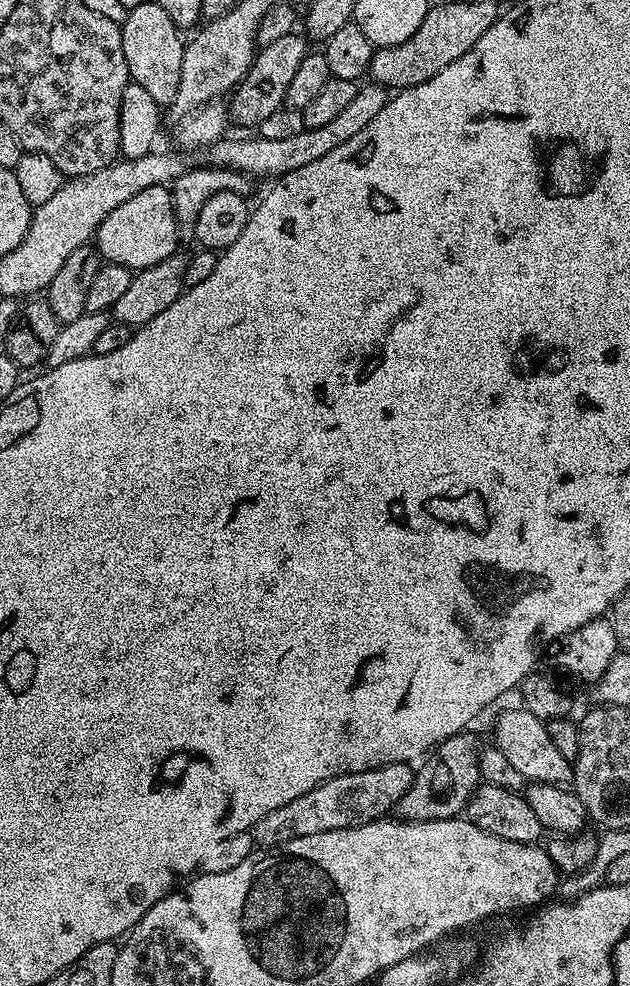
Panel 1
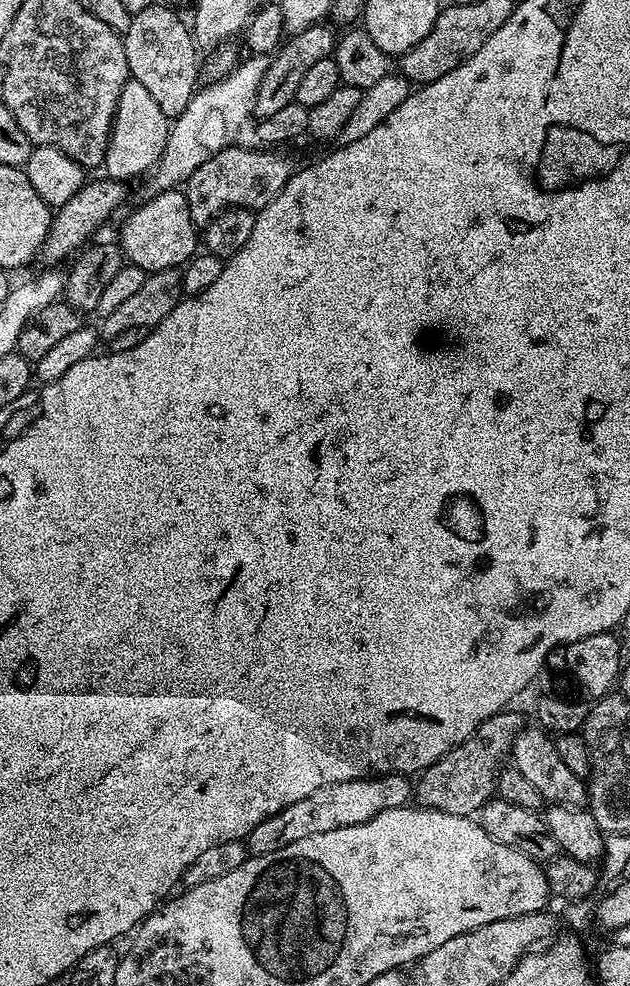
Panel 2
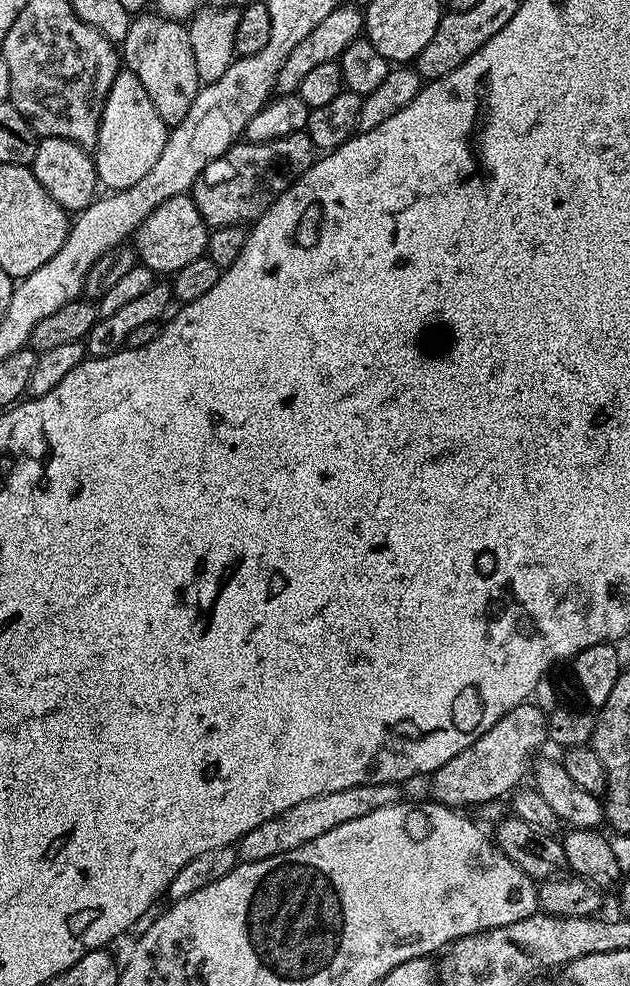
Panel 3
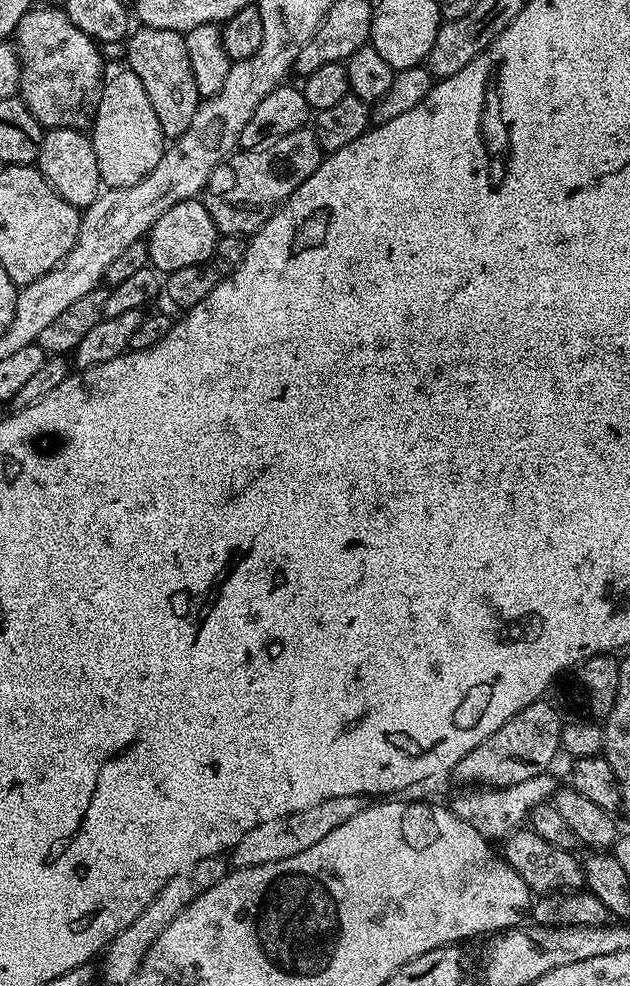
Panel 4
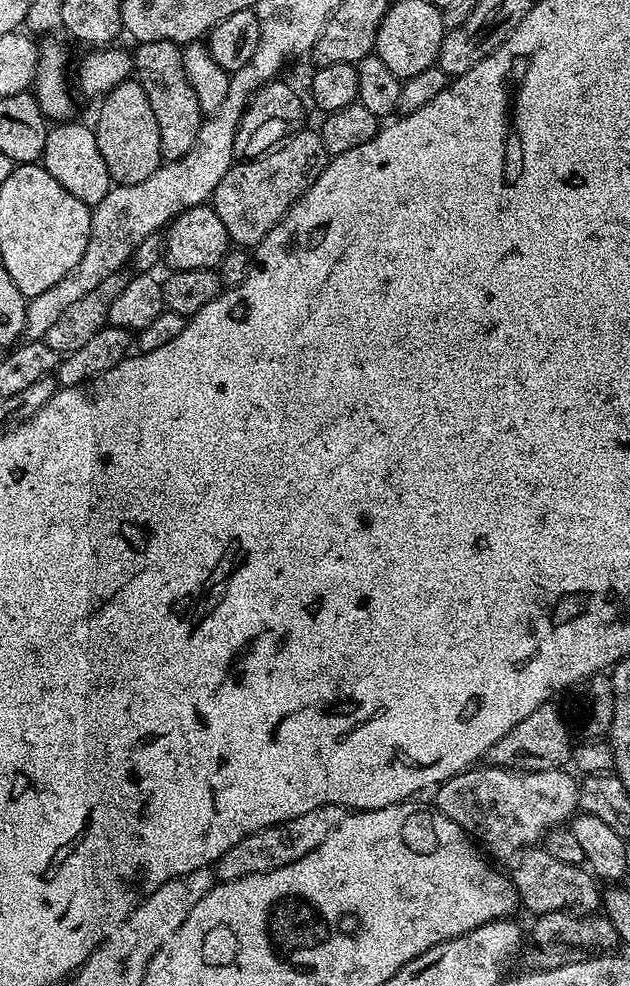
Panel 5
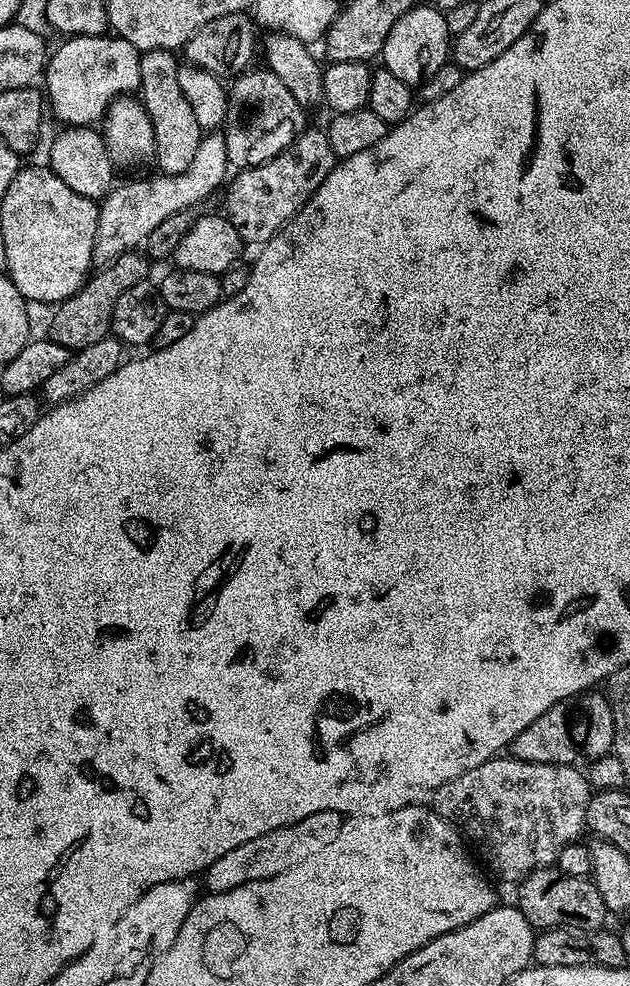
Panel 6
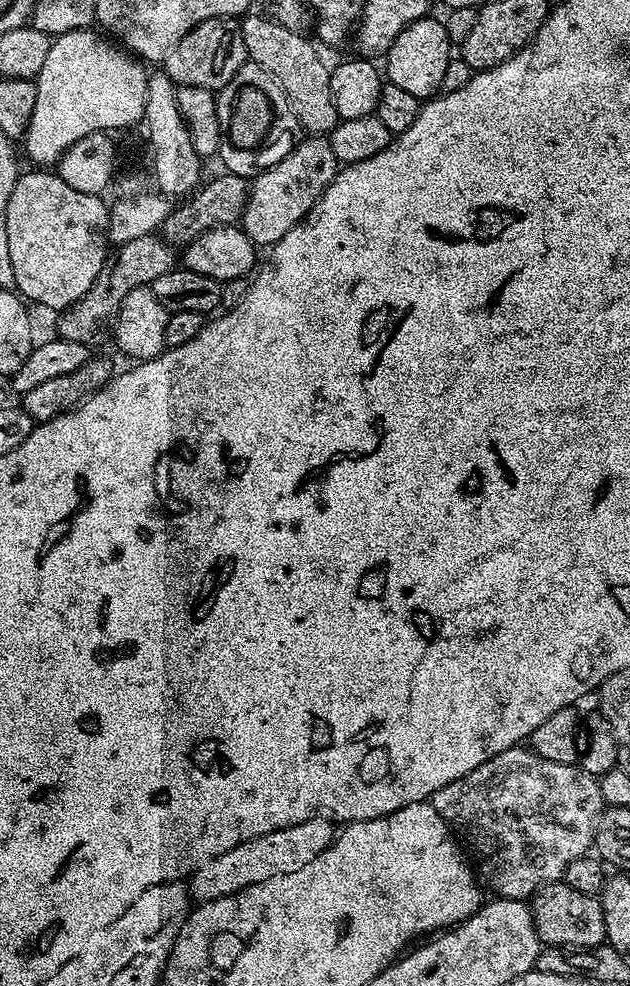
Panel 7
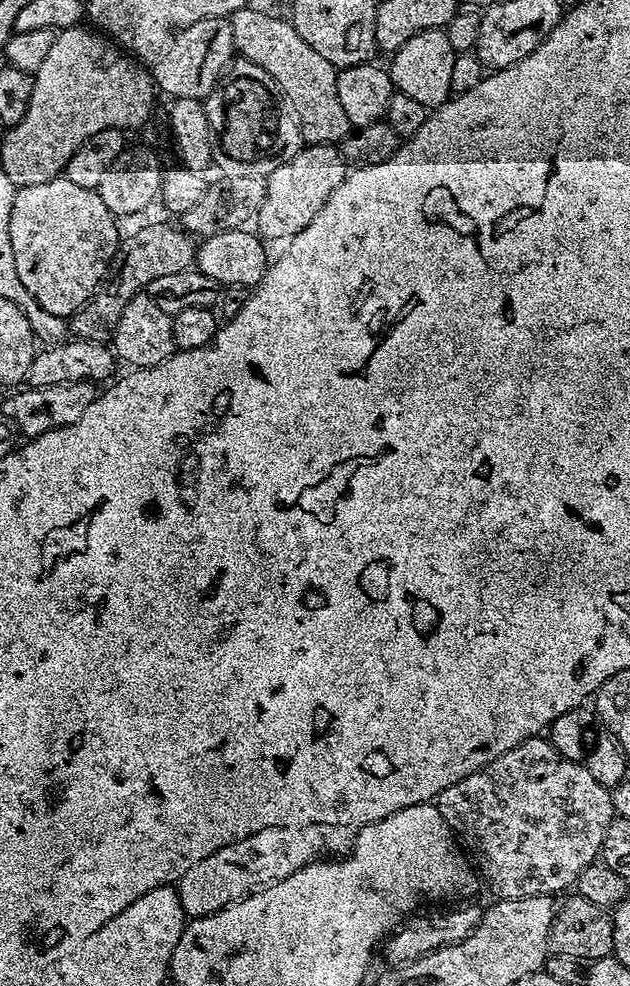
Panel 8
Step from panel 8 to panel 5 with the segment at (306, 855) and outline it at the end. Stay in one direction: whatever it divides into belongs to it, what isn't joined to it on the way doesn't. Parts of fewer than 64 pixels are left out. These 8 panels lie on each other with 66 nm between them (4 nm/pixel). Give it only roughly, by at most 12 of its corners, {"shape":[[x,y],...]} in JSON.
{"shape":[[340,805],[250,834],[216,861],[217,881],[290,866],[334,834]]}

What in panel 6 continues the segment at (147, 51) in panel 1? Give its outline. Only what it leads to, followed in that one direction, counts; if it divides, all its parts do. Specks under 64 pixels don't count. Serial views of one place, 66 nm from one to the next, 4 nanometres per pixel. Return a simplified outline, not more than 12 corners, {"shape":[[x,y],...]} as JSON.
{"shape":[[175,51],[140,53],[154,164],[182,174],[202,139]]}

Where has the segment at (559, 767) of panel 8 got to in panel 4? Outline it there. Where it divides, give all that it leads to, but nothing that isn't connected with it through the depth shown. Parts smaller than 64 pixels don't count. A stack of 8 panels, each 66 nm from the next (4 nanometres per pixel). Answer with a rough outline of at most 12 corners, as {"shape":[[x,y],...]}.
{"shape":[[545,774],[509,788],[464,786],[454,815],[490,842],[525,827],[558,784]]}

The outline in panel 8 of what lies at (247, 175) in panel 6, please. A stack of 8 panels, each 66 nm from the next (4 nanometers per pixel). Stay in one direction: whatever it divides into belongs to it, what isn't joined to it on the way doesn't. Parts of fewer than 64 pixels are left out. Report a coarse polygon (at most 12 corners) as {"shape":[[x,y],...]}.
{"shape":[[337,145],[301,147],[265,179],[255,231],[291,240],[349,171]]}

